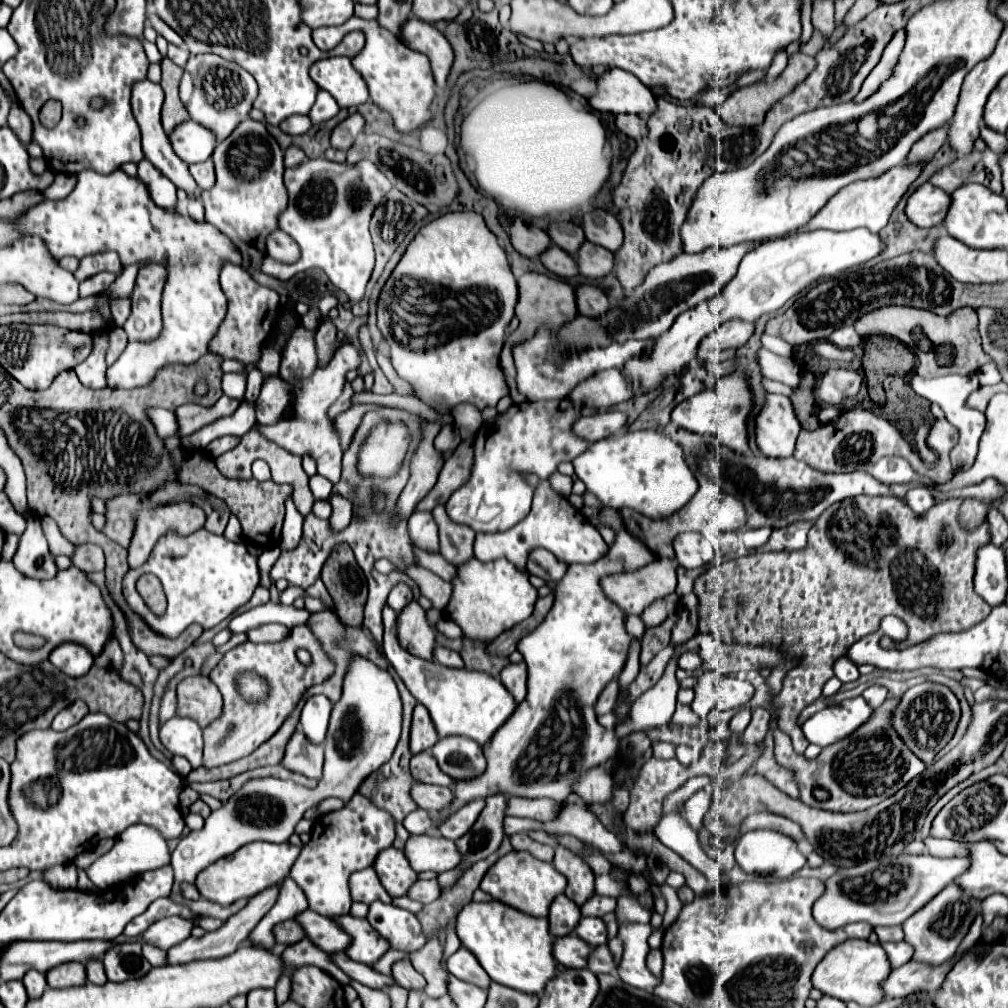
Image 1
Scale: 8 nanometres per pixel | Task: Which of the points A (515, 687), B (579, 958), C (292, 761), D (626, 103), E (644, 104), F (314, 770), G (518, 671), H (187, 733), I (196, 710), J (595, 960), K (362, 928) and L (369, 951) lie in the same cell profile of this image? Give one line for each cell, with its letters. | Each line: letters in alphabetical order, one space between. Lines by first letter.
A G
B
C F
D E
H
I
J
K L

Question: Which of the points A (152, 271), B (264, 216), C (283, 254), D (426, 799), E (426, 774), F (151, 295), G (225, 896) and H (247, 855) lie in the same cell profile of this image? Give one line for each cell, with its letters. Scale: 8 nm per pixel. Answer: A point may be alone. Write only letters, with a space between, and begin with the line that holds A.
A F
B
C
D
E
G H

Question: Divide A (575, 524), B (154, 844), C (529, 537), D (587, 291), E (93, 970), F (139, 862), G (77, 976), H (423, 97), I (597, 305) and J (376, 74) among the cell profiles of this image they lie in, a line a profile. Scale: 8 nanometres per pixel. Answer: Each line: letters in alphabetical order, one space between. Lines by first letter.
A C
B F
D I
E
G
H J

